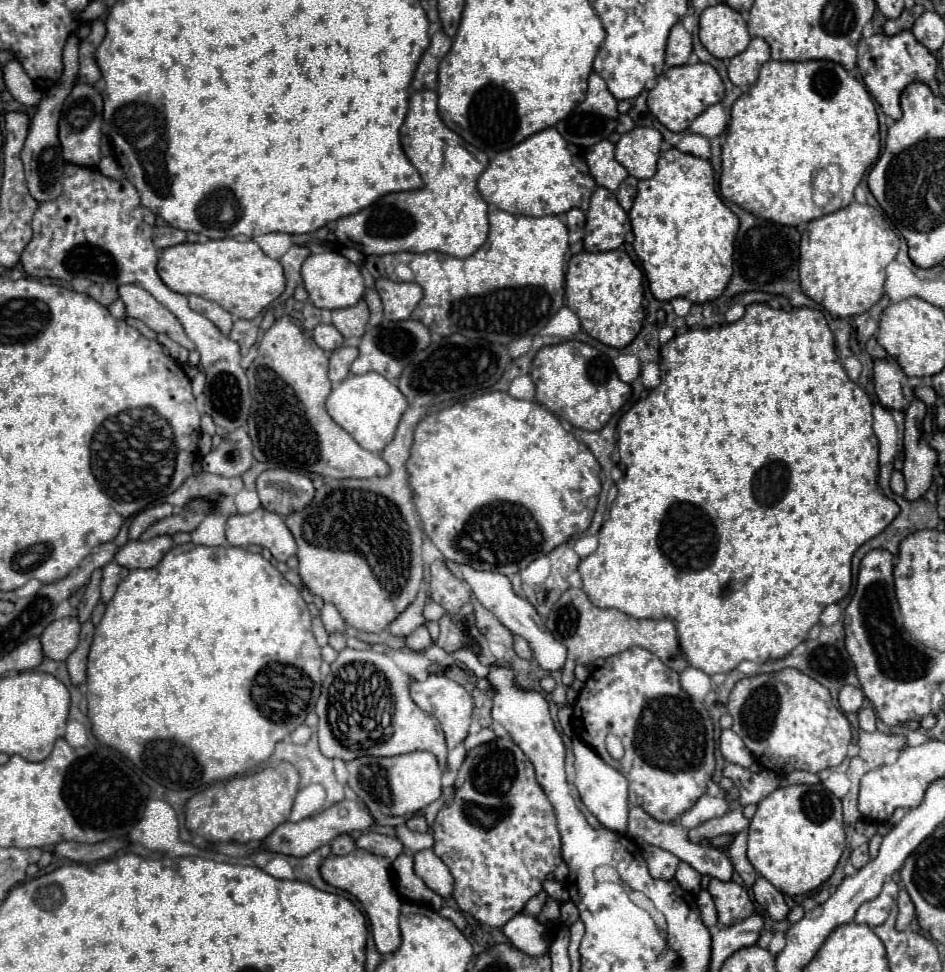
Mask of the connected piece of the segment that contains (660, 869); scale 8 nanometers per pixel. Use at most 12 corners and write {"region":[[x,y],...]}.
{"region":[[644,845],[642,857],[654,879],[674,879],[680,859]]}

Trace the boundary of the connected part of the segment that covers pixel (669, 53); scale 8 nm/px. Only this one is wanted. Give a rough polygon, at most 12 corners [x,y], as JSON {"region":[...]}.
{"region":[[678,21],[670,29],[666,65],[688,63],[692,37]]}

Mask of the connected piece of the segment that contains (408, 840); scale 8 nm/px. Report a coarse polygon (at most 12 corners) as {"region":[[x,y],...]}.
{"region":[[396,827],[398,839],[408,853],[434,845],[432,835]]}

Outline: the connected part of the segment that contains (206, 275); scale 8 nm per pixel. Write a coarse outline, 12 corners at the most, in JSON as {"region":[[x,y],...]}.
{"region":[[252,239],[180,243],[158,275],[254,319],[284,291]]}

